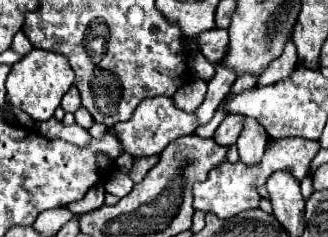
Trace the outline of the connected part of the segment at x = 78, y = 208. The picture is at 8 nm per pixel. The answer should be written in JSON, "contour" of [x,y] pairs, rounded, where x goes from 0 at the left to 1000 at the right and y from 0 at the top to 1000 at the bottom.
{"contour":[[[290,776],[290,793],[277,793],[253,844],[204,861],[198,878],[216,886],[223,903],[259,903],[259,895],[277,895],[277,886],[302,878],[314,861],[314,835],[320,835],[314,776]]]}

